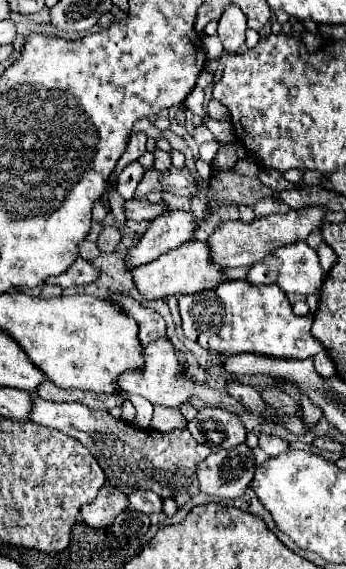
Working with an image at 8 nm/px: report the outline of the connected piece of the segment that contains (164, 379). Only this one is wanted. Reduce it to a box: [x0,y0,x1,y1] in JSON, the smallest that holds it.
[118,339,246,415]

